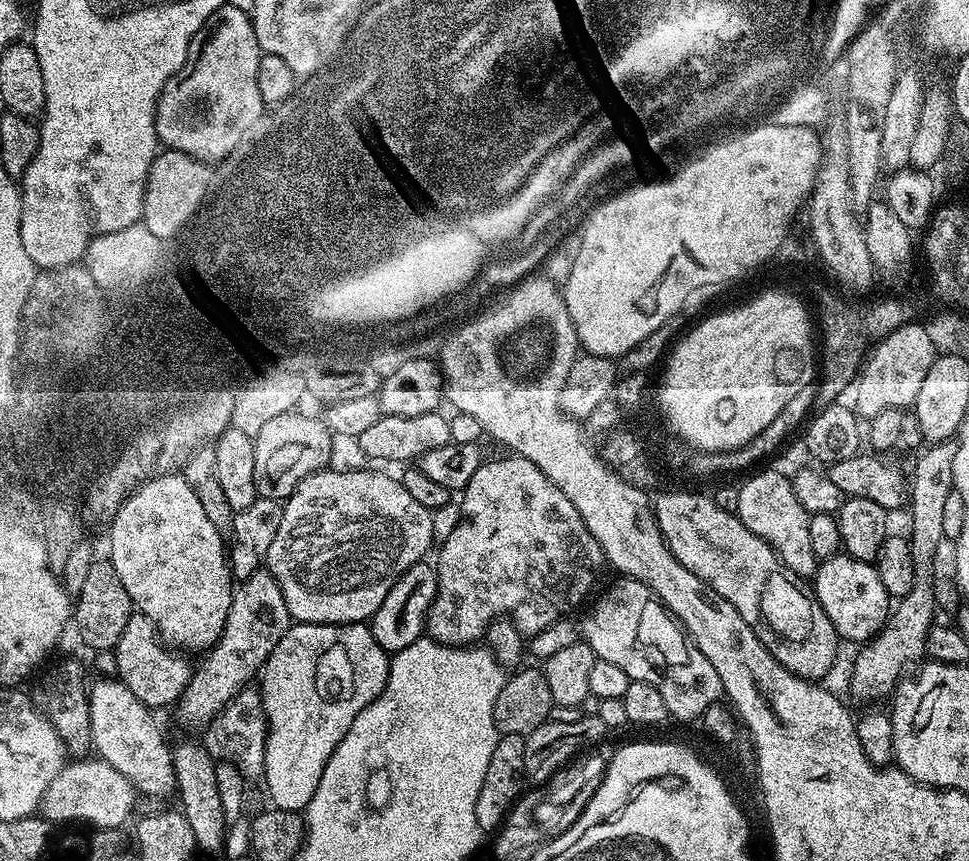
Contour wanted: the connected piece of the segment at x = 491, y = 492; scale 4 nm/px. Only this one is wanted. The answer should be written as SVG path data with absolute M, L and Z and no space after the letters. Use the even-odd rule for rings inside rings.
M508 454L505 457L505 460L485 459L478 466L478 470L474 470L474 478L470 478L470 482L462 489L464 502L462 501L461 522L453 530L453 533L446 538L444 544L439 545L438 552L440 552L440 557L434 560L436 577L438 578L438 590L428 611L426 632L431 639L440 644L475 645L479 641L476 639L479 636L481 639L487 633L492 621L501 618L512 620L516 629L524 633L525 637L537 636L539 632L546 630L546 626L565 619L569 615L568 611L571 610L572 604L583 602L584 595L596 584L596 575L599 574L600 567L605 567L604 551L598 546L594 534L590 534L590 530L586 530L586 522L578 514L578 510L574 510L574 502L570 502L570 498L566 498L566 494L550 478L546 478L546 474L542 474L542 470L538 470L538 466L534 466L526 458L515 454Z

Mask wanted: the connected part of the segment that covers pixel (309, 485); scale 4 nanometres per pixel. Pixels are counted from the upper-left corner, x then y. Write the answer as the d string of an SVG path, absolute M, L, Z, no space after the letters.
M325 470L305 477L283 505L281 526L270 543L266 571L273 576L286 598L293 621L302 624L358 624L371 621L382 598L410 566L421 563L433 547L433 509L418 506L399 479L384 472L332 472Z

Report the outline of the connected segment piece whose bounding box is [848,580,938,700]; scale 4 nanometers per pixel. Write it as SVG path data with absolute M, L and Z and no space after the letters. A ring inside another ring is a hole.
M920 580L920 584L914 583L908 594L895 601L884 627L861 647L864 649L857 654L852 664L852 677L848 684L852 687L854 699L880 700L883 696L891 697L905 675L904 667L925 659L927 634L937 619L936 602L938 592L928 592L928 584L924 584L924 580Z

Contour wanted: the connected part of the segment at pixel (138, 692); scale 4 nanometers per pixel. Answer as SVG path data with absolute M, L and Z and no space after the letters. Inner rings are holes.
M134 614L130 622L126 622L126 630L122 630L122 638L118 638L116 647L118 670L116 676L147 708L159 710L167 704L175 705L186 686L192 680L193 665L183 660L185 657L179 651L173 650L156 631L150 618Z

